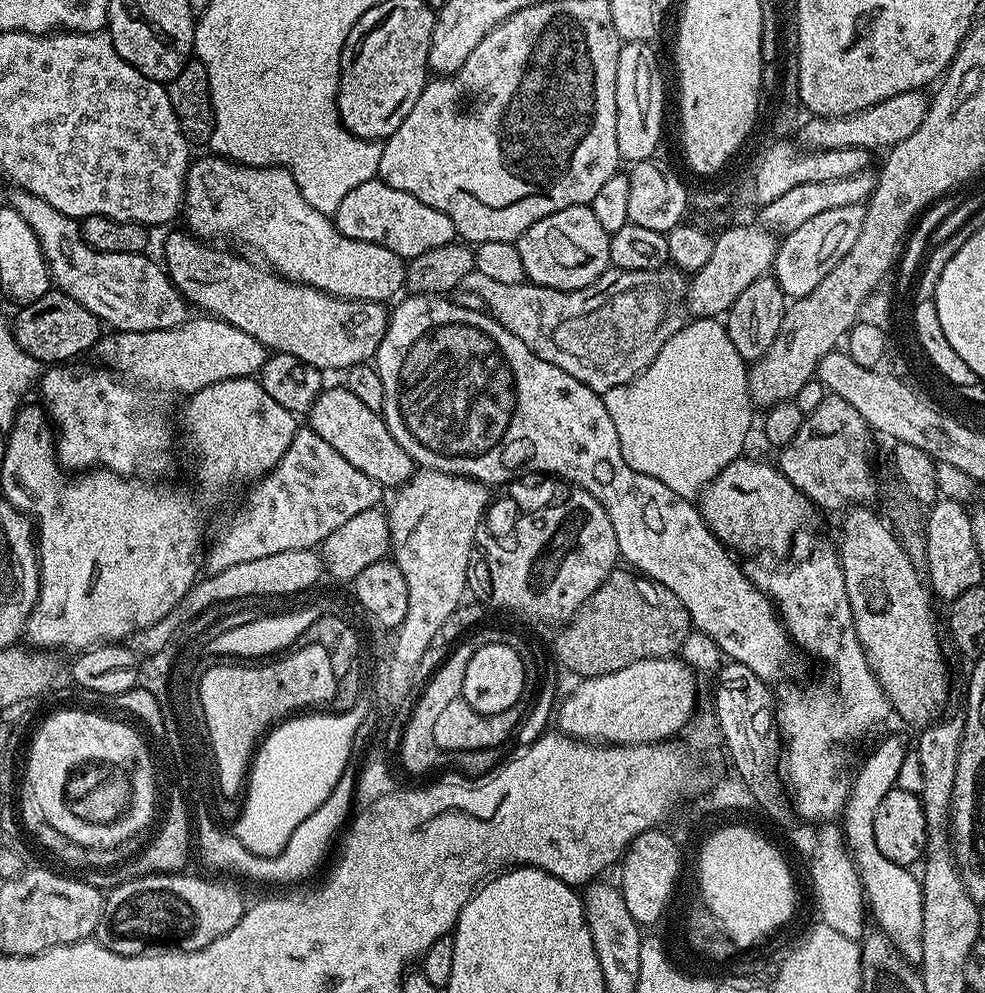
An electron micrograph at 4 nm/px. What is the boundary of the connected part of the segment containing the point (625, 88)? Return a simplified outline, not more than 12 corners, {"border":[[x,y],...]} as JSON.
{"border":[[651,43],[620,45],[618,154],[653,159],[664,80]]}

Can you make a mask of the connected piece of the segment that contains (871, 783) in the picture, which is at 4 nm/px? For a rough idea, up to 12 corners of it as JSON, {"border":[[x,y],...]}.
{"border":[[888,736],[850,780],[844,842],[871,919],[916,966],[924,885],[874,839],[909,752]]}

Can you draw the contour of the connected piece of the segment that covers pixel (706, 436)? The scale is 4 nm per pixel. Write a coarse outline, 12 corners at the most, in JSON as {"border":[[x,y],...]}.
{"border":[[696,318],[603,393],[634,471],[699,497],[741,459],[749,365]]}

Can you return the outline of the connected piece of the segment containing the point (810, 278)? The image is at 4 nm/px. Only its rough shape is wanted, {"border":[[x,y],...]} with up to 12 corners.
{"border":[[859,204],[826,210],[779,241],[785,297],[810,294],[862,229]]}

